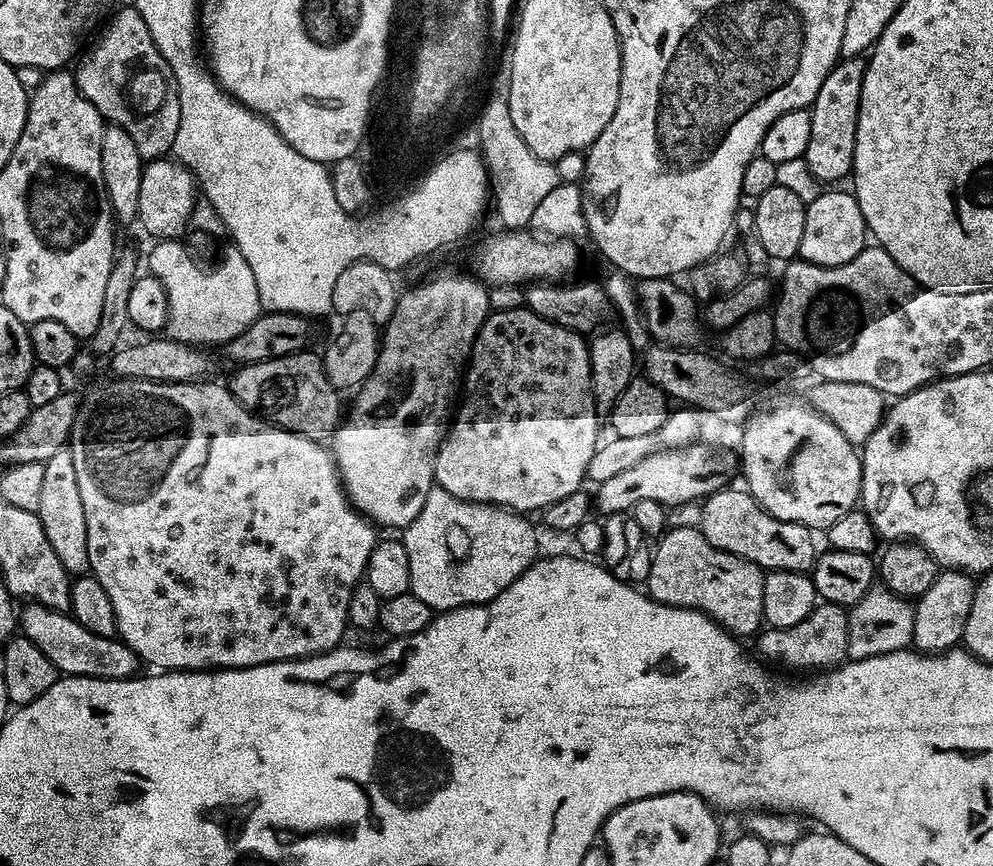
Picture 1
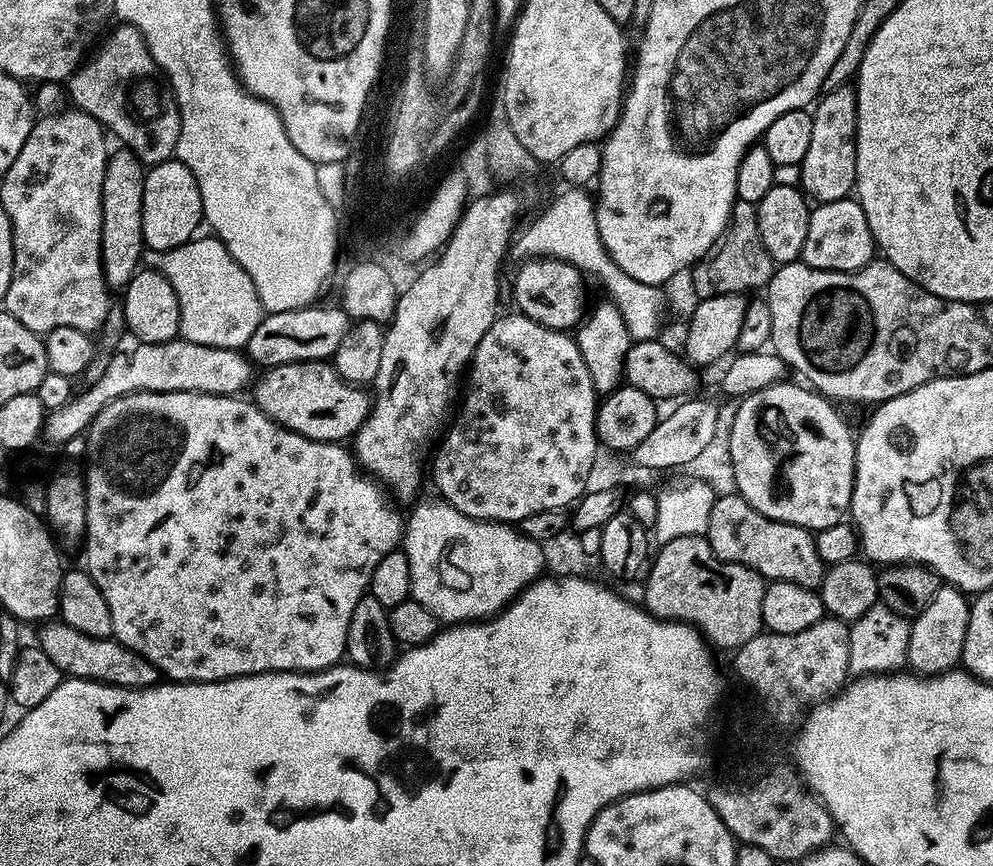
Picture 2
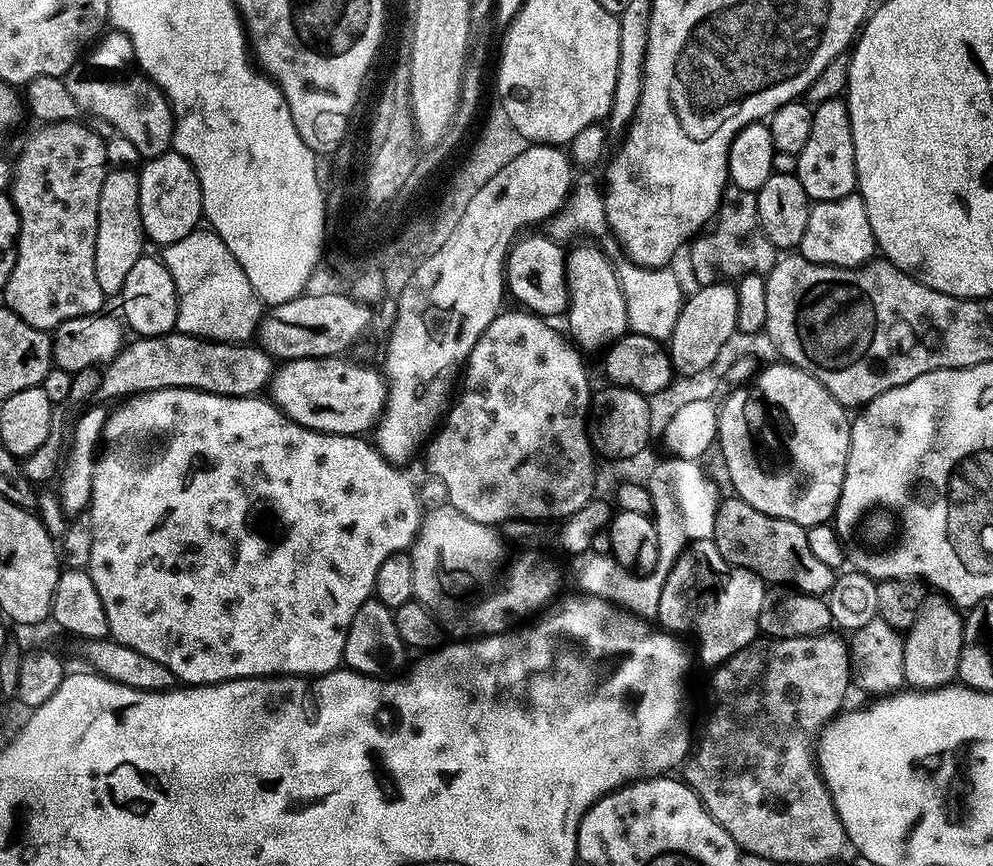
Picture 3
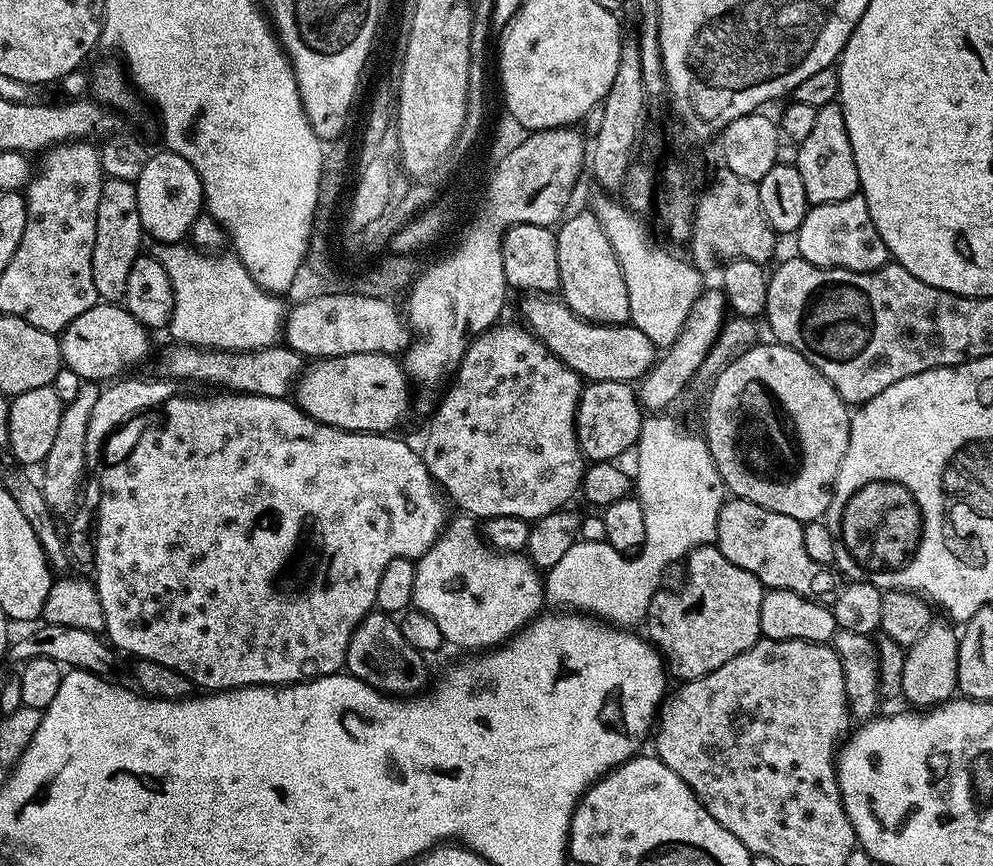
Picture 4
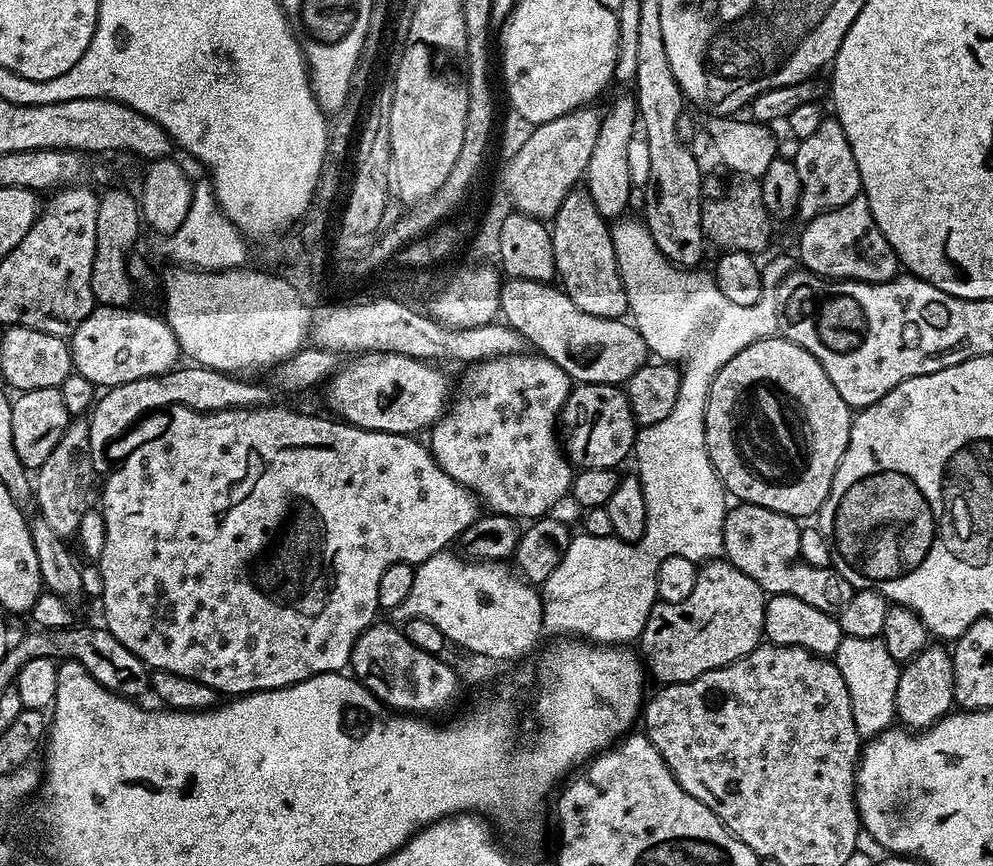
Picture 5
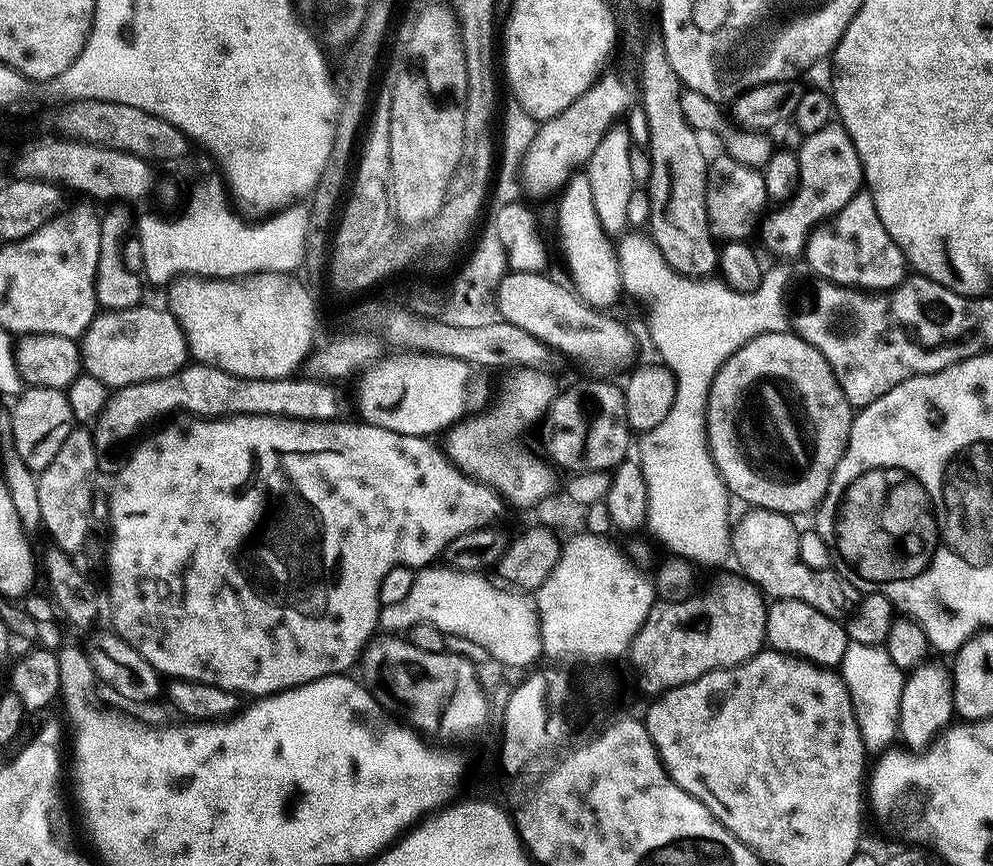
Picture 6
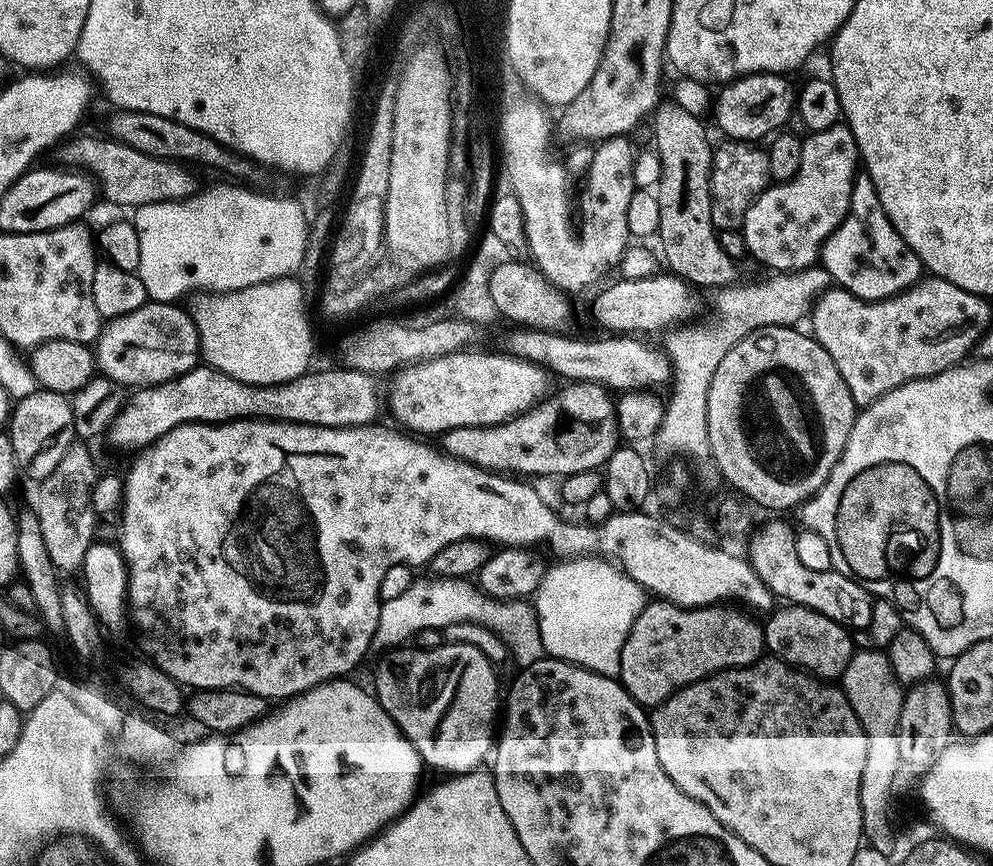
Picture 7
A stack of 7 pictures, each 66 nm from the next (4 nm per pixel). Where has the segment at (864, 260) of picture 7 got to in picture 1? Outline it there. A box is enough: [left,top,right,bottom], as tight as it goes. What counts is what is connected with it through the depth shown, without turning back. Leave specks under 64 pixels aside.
[799,190,870,266]

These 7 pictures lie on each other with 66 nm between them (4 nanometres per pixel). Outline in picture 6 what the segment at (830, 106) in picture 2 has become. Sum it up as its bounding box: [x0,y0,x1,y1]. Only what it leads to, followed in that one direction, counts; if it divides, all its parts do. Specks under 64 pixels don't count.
[758,122,864,262]

